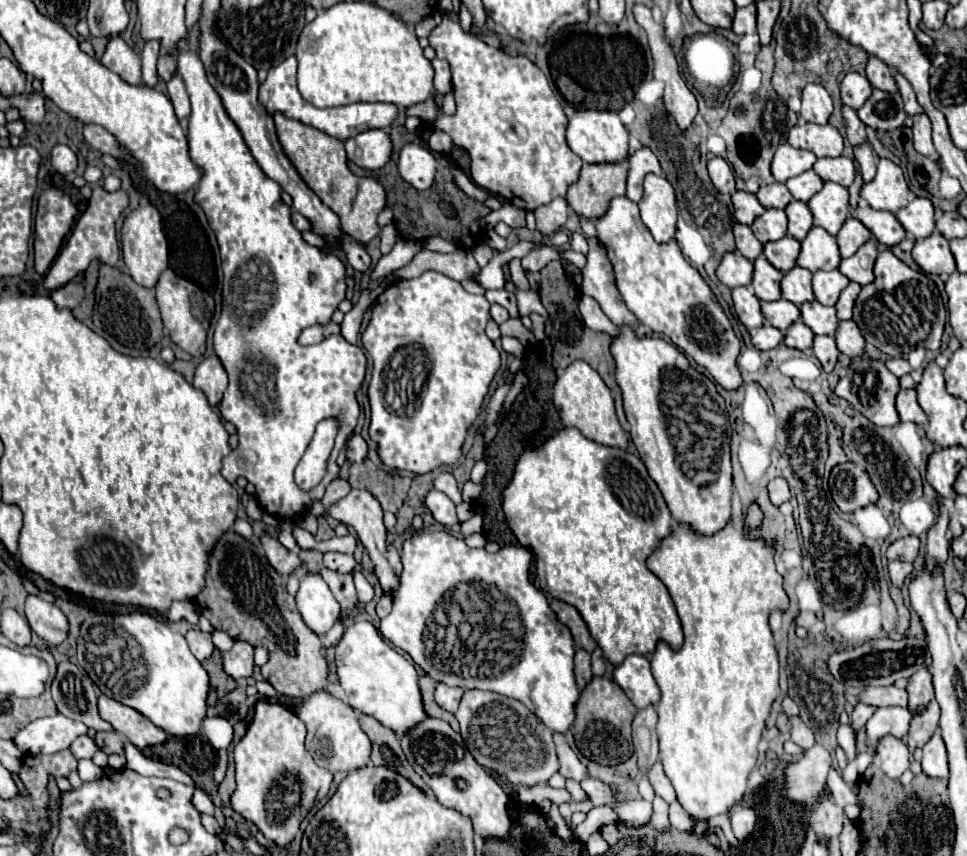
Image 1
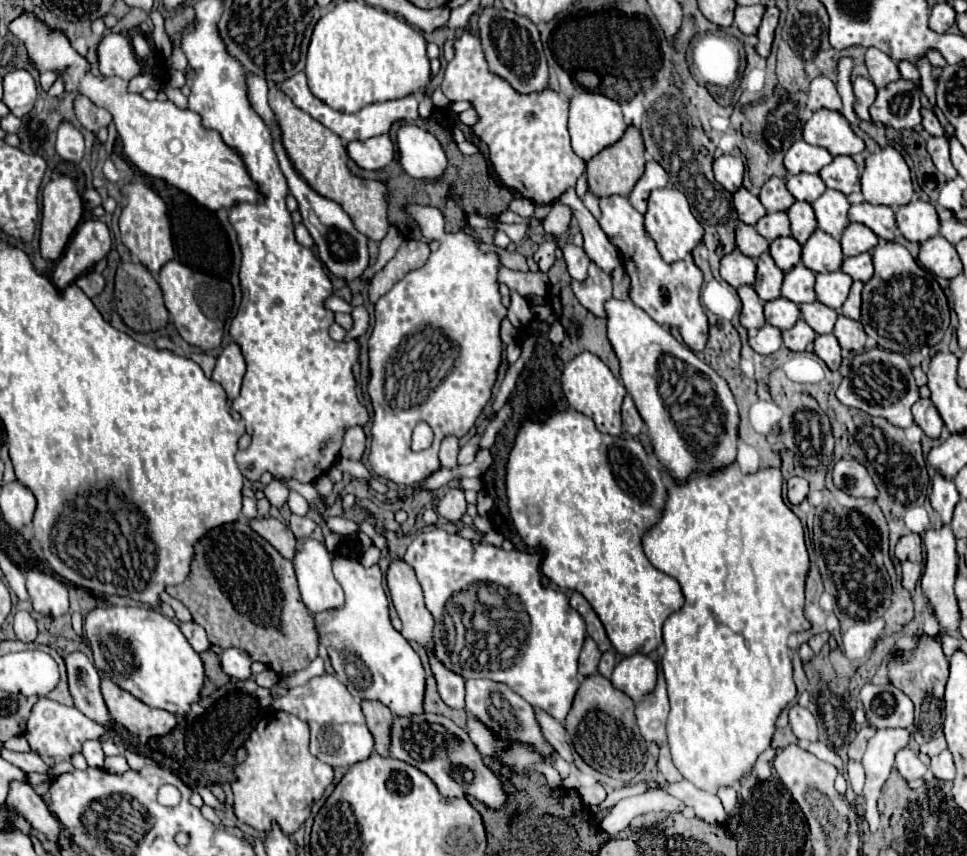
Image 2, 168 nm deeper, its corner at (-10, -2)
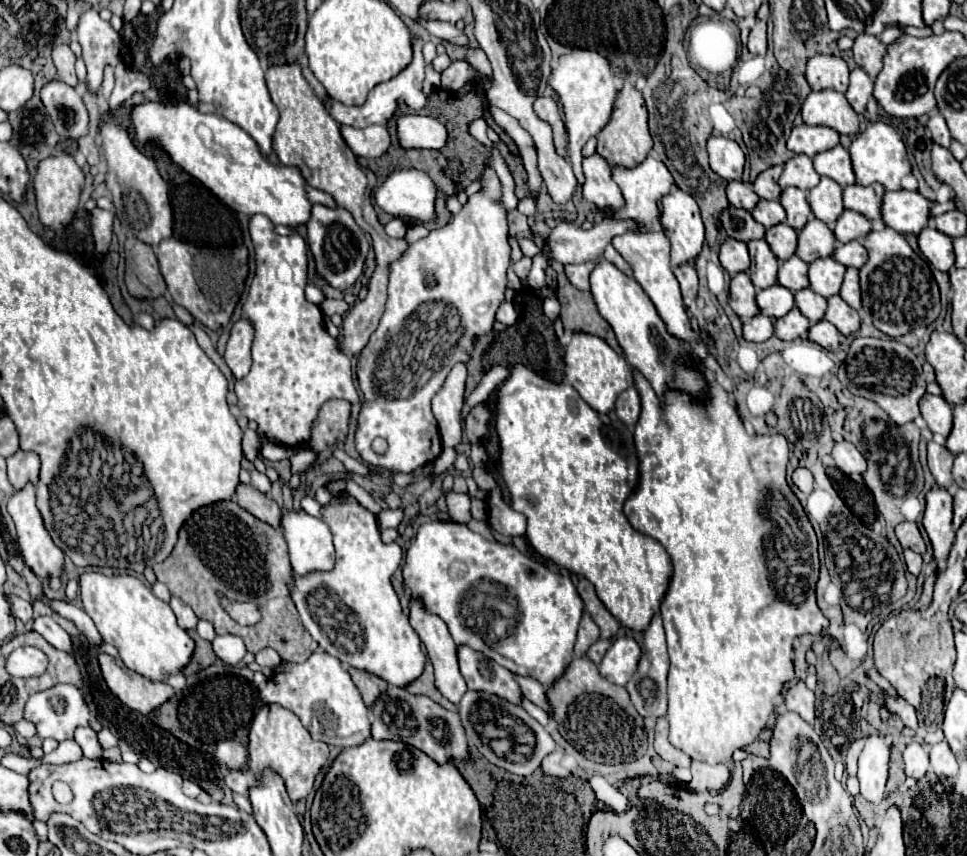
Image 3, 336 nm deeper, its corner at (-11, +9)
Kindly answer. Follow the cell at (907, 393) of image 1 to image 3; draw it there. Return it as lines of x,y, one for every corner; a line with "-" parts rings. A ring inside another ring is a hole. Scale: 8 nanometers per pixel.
925,393
919,401
919,409
931,433
939,439
945,439
951,431
951,405
943,397

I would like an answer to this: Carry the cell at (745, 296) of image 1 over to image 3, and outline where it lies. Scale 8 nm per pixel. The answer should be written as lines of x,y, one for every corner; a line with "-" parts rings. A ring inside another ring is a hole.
737,273
729,285
729,305
739,317
755,317
759,315
759,307
755,301
755,287
747,273

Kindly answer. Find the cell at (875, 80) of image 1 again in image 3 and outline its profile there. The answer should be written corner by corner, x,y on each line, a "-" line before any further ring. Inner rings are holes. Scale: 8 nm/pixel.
861,33
855,39
853,57
855,57
857,65
869,73
871,79
875,79
879,75
879,71
883,69
883,57
885,57
885,53
887,53
887,47
875,35

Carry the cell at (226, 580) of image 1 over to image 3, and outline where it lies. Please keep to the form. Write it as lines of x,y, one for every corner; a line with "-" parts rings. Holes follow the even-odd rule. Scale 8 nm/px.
219,501
197,509
183,525
171,557
155,565
153,571
157,579
169,587
171,595
191,605
199,619
213,623
217,635
239,635
253,655
271,647
283,661
303,663
317,651
317,641
303,629
299,613
295,613
295,603
291,605
289,599
289,585
295,575
291,571
285,537
235,501
-
221,597
255,603
261,611
261,621
241,627
223,609

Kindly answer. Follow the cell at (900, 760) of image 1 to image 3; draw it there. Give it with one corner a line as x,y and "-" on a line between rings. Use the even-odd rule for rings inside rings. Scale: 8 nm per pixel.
917,741
907,743
907,747
903,749
903,759
905,759
905,773
909,777
923,777
929,769
929,755
925,751
923,745
919,745

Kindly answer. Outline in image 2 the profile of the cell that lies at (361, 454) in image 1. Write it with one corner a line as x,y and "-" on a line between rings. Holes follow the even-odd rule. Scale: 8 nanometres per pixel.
360,426
346,428
340,456
350,458
350,460
360,460
364,454
364,442
366,442
366,436
364,436
364,430

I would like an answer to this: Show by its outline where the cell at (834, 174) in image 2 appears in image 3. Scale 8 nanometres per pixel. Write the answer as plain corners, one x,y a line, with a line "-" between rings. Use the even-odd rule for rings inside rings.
837,145
835,149
817,153
813,157
813,165
819,175
837,181
841,187
855,183
855,171
851,165
851,157
843,145

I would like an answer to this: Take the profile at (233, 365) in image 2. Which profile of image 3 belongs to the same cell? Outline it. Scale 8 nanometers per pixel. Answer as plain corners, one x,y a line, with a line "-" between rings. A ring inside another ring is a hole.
239,319
231,327
231,337
227,341
227,351
223,355
227,367
233,373
233,379
241,381
251,367
251,343
253,343
253,329
247,319

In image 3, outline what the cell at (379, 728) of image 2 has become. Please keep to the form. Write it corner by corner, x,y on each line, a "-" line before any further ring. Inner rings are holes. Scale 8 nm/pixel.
349,669
351,677
353,677
353,683
355,687
359,689
361,697
363,697
363,703
367,705
367,709
371,709
375,705
375,701
387,691
387,683
375,675
369,675
369,673
359,673
355,669

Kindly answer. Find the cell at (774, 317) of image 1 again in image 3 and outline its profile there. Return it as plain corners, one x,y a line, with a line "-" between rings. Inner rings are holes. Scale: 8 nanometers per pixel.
773,285
773,287
761,289
757,293
757,305
759,305
763,315
779,319
779,317
787,315
795,307
795,297
783,285

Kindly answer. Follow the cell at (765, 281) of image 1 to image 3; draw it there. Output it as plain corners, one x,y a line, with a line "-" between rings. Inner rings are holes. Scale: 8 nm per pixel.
749,241
749,255
751,255
751,267
749,267
749,277
757,289
765,289
777,283
777,269
779,261
769,249
767,241

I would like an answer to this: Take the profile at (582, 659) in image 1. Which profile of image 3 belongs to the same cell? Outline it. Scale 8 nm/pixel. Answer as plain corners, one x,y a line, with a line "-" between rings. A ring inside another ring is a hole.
583,613
581,625
579,625
579,635
577,635
577,643
575,643
575,655
583,657
587,653
587,649
599,639
599,627
595,625
595,621
591,621
591,617
587,617
587,613

